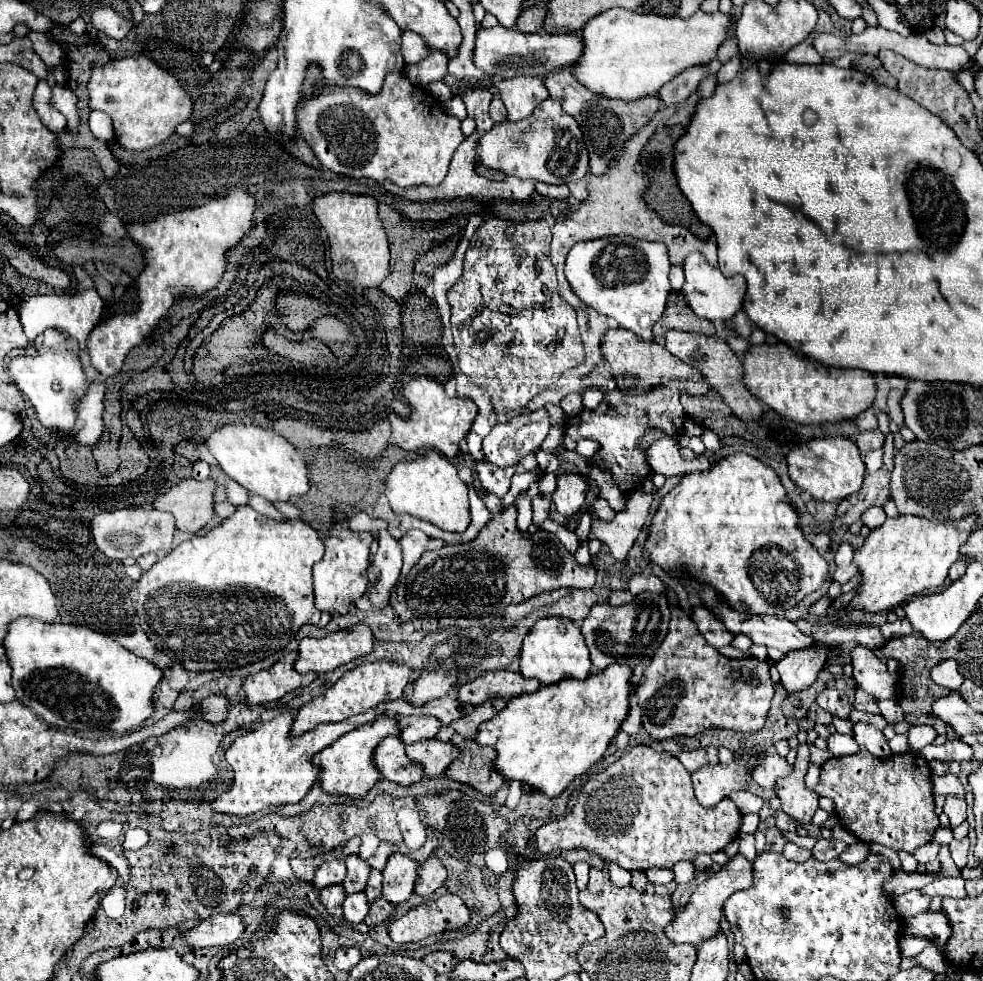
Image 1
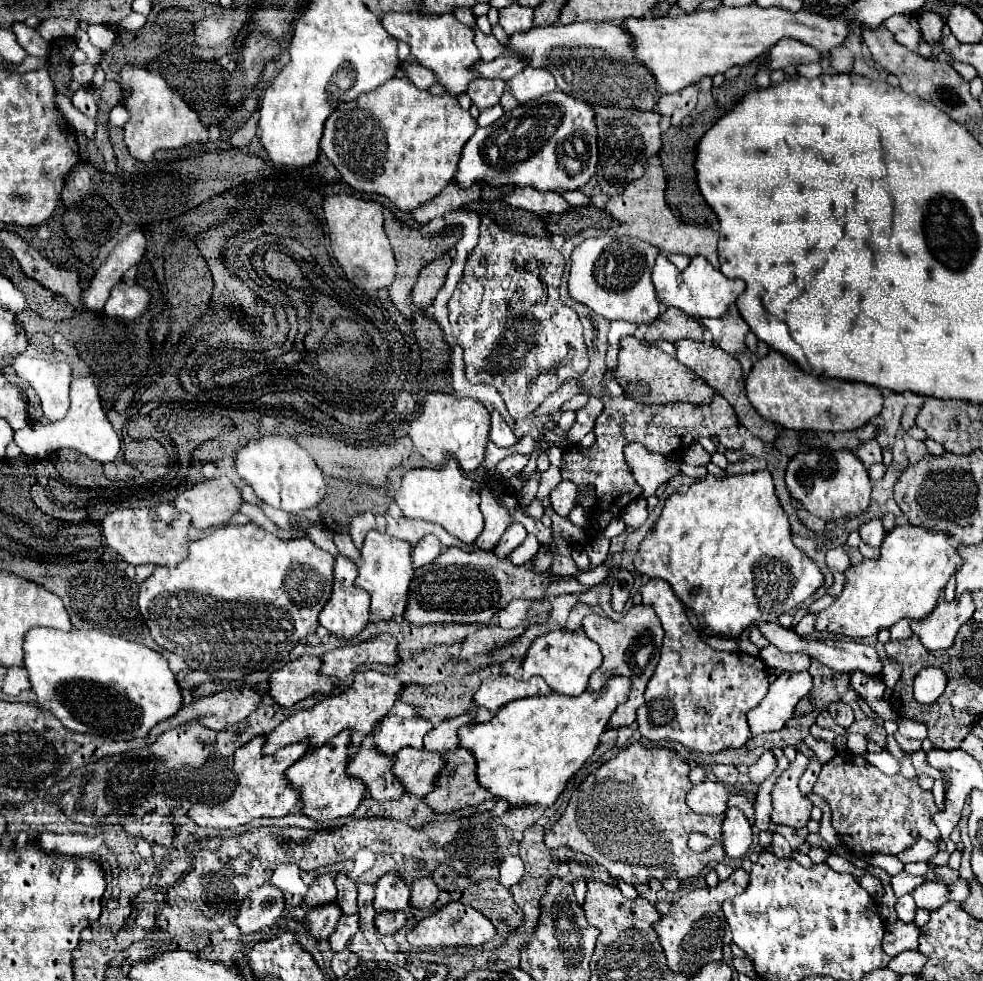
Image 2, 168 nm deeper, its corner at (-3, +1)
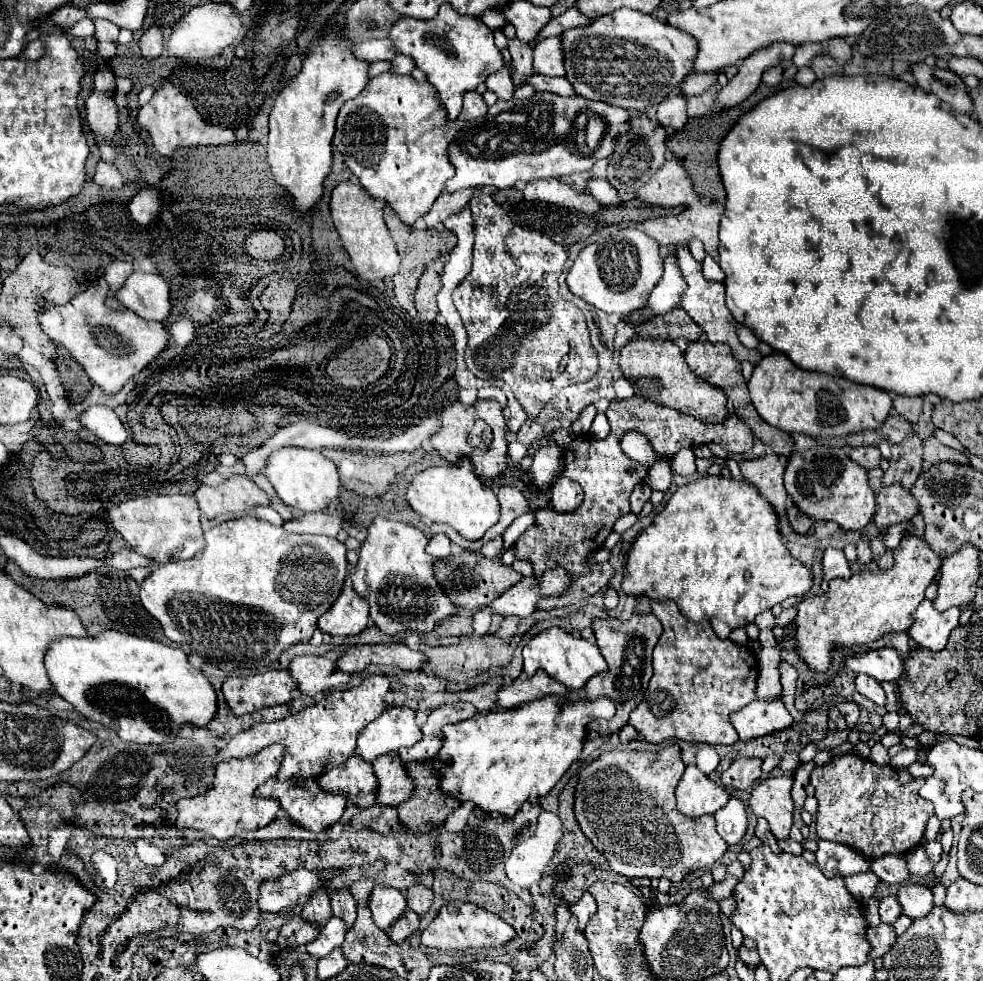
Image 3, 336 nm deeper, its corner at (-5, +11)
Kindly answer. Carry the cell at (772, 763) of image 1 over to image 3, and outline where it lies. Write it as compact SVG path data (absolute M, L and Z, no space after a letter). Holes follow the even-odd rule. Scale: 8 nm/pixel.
M735 757L731 767L721 773L721 783L731 789L749 789L761 779L761 763L757 757Z

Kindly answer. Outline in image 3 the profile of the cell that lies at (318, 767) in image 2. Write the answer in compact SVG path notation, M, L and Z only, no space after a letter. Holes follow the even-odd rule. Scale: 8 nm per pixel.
M271 777L263 785L259 785L259 789L255 791L255 797L277 799L281 803L281 809L285 809L285 813L289 815L293 825L309 829L309 831L315 831L315 833L331 827L333 823L337 823L341 813L343 813L343 809L345 809L345 803L347 803L345 795L321 791L317 779L289 779L289 781L281 783L275 777Z

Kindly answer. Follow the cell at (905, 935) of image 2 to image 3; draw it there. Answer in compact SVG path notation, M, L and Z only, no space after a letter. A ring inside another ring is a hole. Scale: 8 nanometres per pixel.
M887 923L867 927L867 941L871 945L871 959L883 957L883 953L887 953L887 949L891 949L891 945L895 943L895 931Z

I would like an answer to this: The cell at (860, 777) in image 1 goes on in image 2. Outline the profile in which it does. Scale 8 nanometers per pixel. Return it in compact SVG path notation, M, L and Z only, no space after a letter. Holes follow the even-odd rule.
M841 751L823 765L813 793L831 805L833 827L845 847L857 857L869 853L899 855L921 837L933 843L941 839L937 825L933 825L933 815L939 807L933 801L933 793L919 787L917 777L905 779L901 773L883 775L877 767L869 765L865 757L853 755L851 751Z

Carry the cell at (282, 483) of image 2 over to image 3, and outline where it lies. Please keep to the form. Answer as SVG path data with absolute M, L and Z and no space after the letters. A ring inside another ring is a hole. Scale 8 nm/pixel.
M283 447L271 453L269 463L265 467L265 477L275 487L279 499L289 505L297 507L305 513L315 513L327 509L341 491L341 481L337 467L331 459L327 459L321 451L303 449L303 447Z

